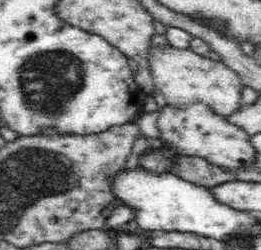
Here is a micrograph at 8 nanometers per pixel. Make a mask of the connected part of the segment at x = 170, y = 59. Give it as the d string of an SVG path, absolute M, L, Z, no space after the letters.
M170 44L150 45L147 49L149 73L153 85L160 89L166 99L166 105L172 108L188 108L193 104L204 104L206 108L218 116L234 114L240 107L239 76L222 62L198 55L196 52L184 48L178 49Z

